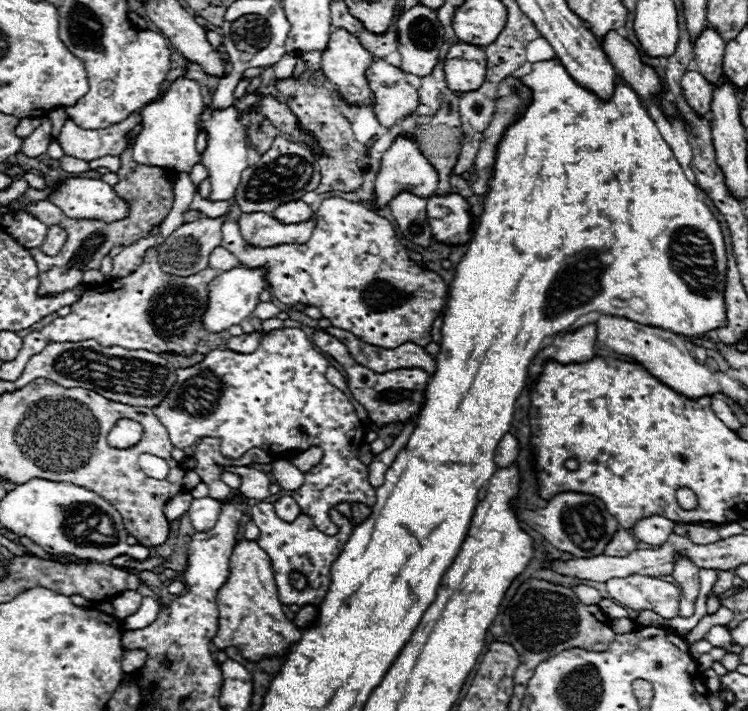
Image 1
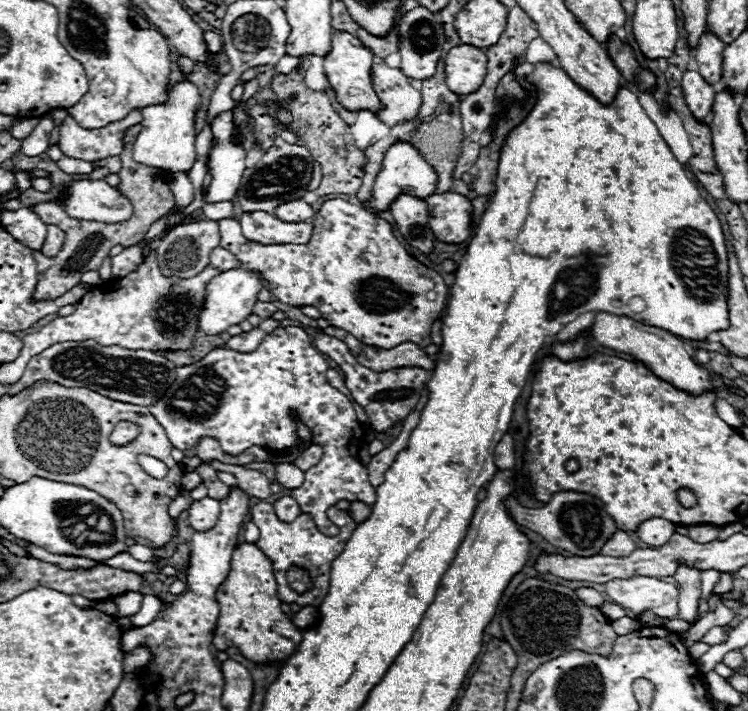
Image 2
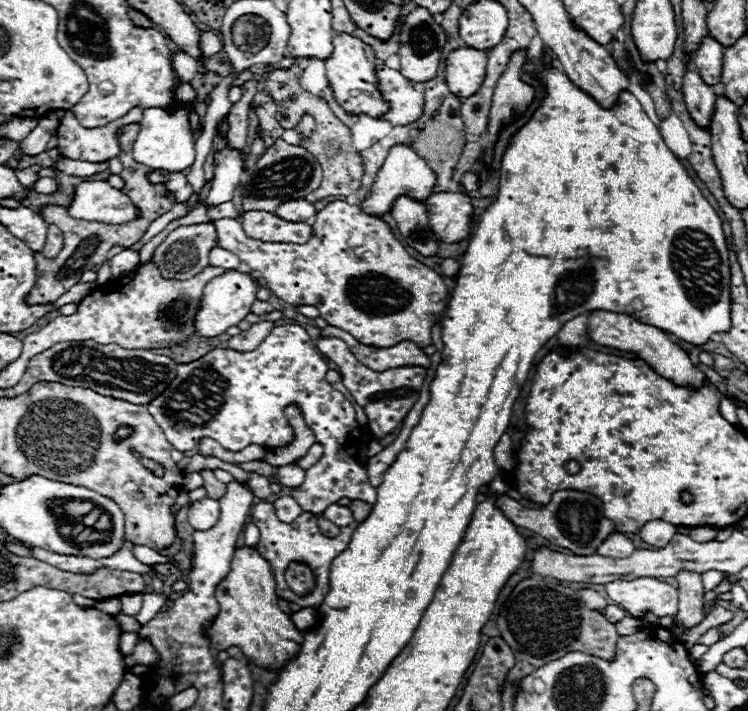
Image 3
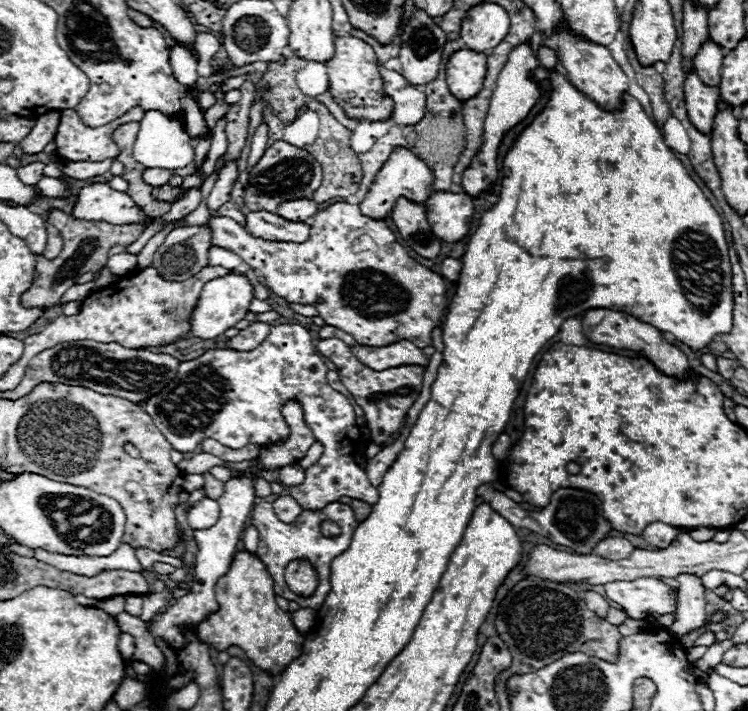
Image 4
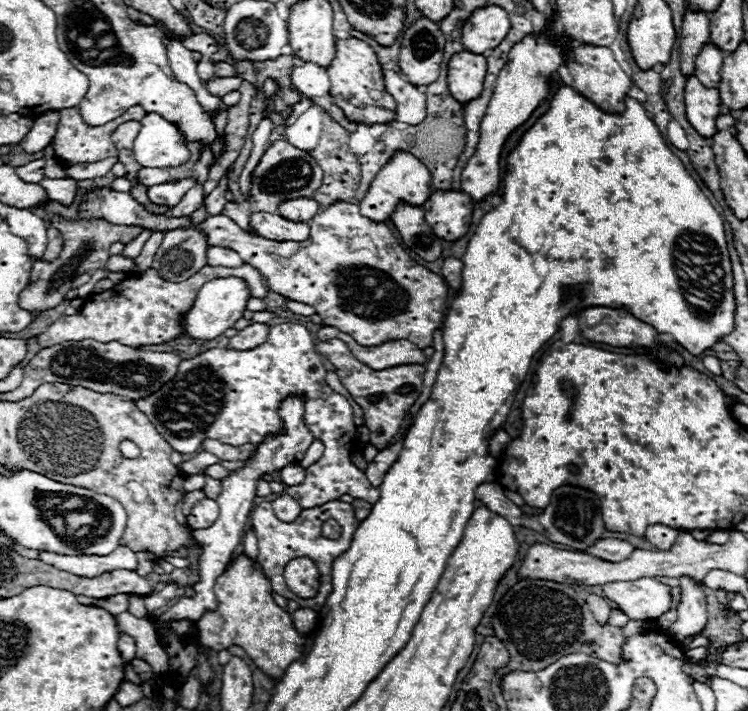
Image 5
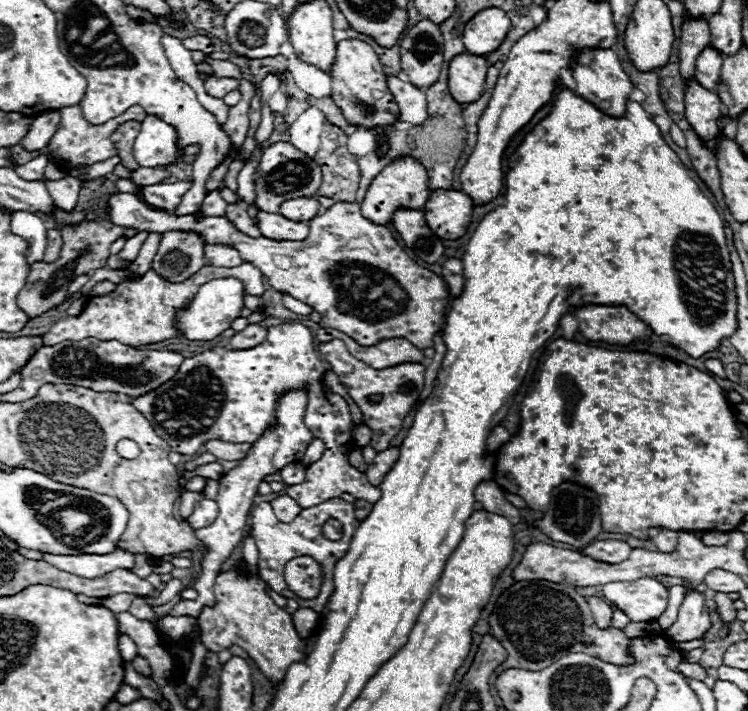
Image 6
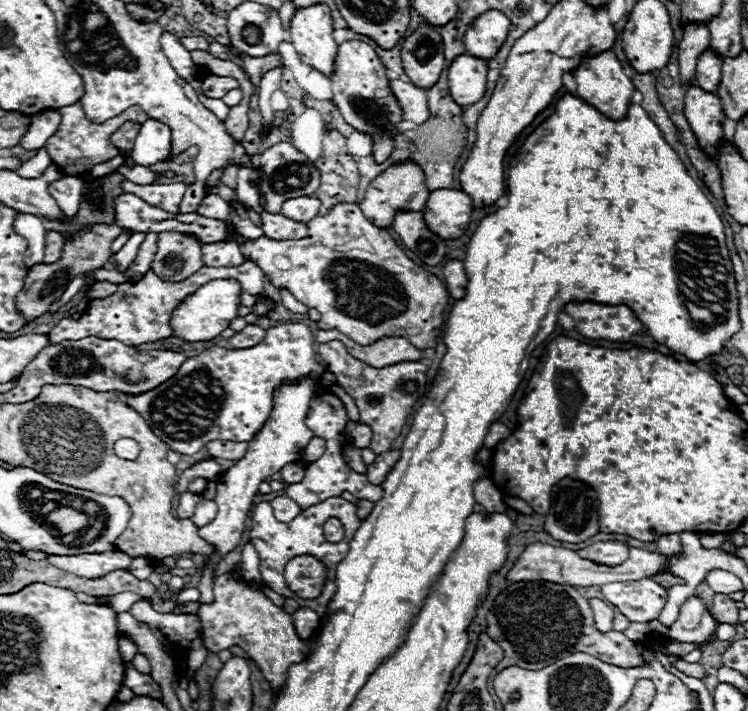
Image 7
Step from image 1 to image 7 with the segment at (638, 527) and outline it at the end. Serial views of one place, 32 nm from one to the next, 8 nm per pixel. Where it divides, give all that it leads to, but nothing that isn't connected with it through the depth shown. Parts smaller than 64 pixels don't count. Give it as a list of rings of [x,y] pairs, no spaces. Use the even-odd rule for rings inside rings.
[[[662,534],[656,540],[656,546],[662,554],[678,554],[680,552],[680,536],[678,534]]]

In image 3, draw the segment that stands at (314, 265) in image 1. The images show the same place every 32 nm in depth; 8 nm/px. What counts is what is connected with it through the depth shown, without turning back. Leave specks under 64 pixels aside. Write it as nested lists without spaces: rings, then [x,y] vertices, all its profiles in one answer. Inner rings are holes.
[[[334,200],[334,202],[328,202],[320,212],[316,212],[314,216],[314,224],[312,224],[312,236],[306,244],[266,244],[266,242],[260,242],[260,240],[250,240],[244,230],[242,230],[242,224],[234,218],[220,218],[220,220],[214,220],[216,224],[216,232],[218,232],[218,246],[220,248],[226,248],[230,252],[234,252],[242,262],[246,262],[254,272],[262,272],[260,276],[266,280],[266,286],[268,290],[278,296],[280,300],[284,302],[290,302],[290,304],[310,304],[310,306],[316,306],[320,310],[320,316],[330,324],[330,326],[336,326],[336,328],[342,328],[346,332],[350,332],[358,342],[362,344],[373,345],[378,348],[387,348],[398,344],[398,340],[414,340],[414,344],[418,344],[420,348],[426,348],[432,344],[430,340],[430,330],[432,326],[442,318],[444,310],[446,310],[446,304],[448,304],[448,288],[442,280],[442,276],[434,270],[430,270],[428,266],[420,264],[418,260],[414,260],[406,248],[396,240],[392,228],[382,220],[382,218],[374,218],[366,212],[362,212],[360,206],[352,206],[344,200]]]

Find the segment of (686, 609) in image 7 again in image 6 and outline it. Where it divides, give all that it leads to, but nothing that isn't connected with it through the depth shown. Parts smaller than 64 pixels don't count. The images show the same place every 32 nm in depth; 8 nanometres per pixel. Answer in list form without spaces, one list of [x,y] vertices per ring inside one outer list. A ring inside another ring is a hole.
[[[692,590],[684,596],[682,606],[678,608],[678,620],[666,630],[672,640],[686,642],[704,638],[704,632],[710,628],[710,618],[704,604],[704,594]]]

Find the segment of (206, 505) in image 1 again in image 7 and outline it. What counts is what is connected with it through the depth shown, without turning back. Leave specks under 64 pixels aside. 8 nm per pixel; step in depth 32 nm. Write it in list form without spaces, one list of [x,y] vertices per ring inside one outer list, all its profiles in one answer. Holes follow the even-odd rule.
[[[202,500],[196,506],[196,510],[194,510],[194,514],[192,514],[190,519],[200,528],[209,524],[214,519],[214,516],[216,516],[216,512],[218,512],[218,508],[214,500]]]

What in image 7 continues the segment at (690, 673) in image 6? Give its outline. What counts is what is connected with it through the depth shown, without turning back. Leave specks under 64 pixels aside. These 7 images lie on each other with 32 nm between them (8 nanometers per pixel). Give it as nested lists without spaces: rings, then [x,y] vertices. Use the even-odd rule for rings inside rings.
[[[678,660],[676,662],[676,668],[680,670],[680,672],[684,672],[686,676],[692,676],[692,678],[704,678],[706,676],[706,672],[704,672],[704,668],[700,666],[700,664],[688,664],[688,662],[684,662],[684,660]]]

